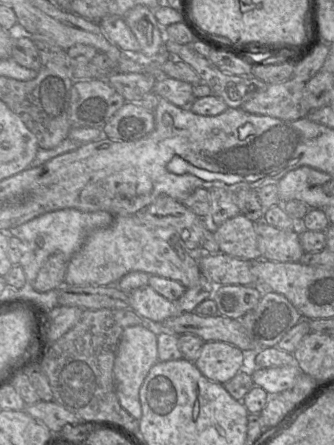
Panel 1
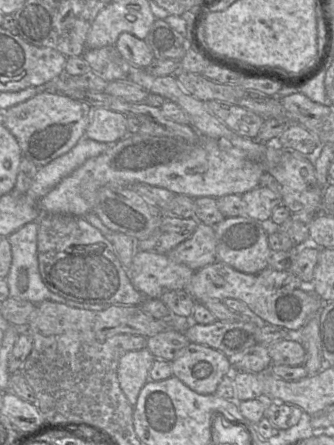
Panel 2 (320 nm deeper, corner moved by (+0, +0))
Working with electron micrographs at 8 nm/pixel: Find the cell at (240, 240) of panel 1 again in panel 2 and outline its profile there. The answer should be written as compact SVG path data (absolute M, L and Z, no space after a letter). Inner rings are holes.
M198 222L194 233L170 250L167 255L193 271L217 261L214 226Z

